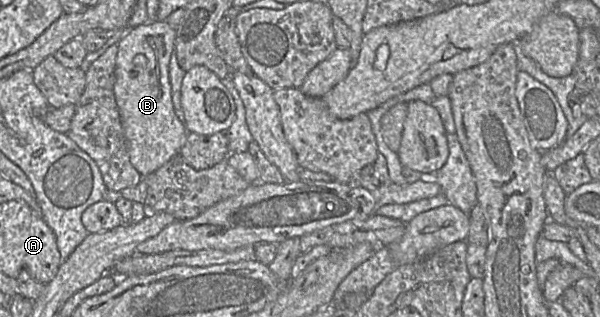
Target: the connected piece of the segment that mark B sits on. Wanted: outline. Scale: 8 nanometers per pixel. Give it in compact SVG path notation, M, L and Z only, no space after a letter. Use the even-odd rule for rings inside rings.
M165 20L151 21L128 30L117 44L113 91L130 162L142 177L179 155L189 133L176 116L171 97L169 61L175 35L176 28Z

